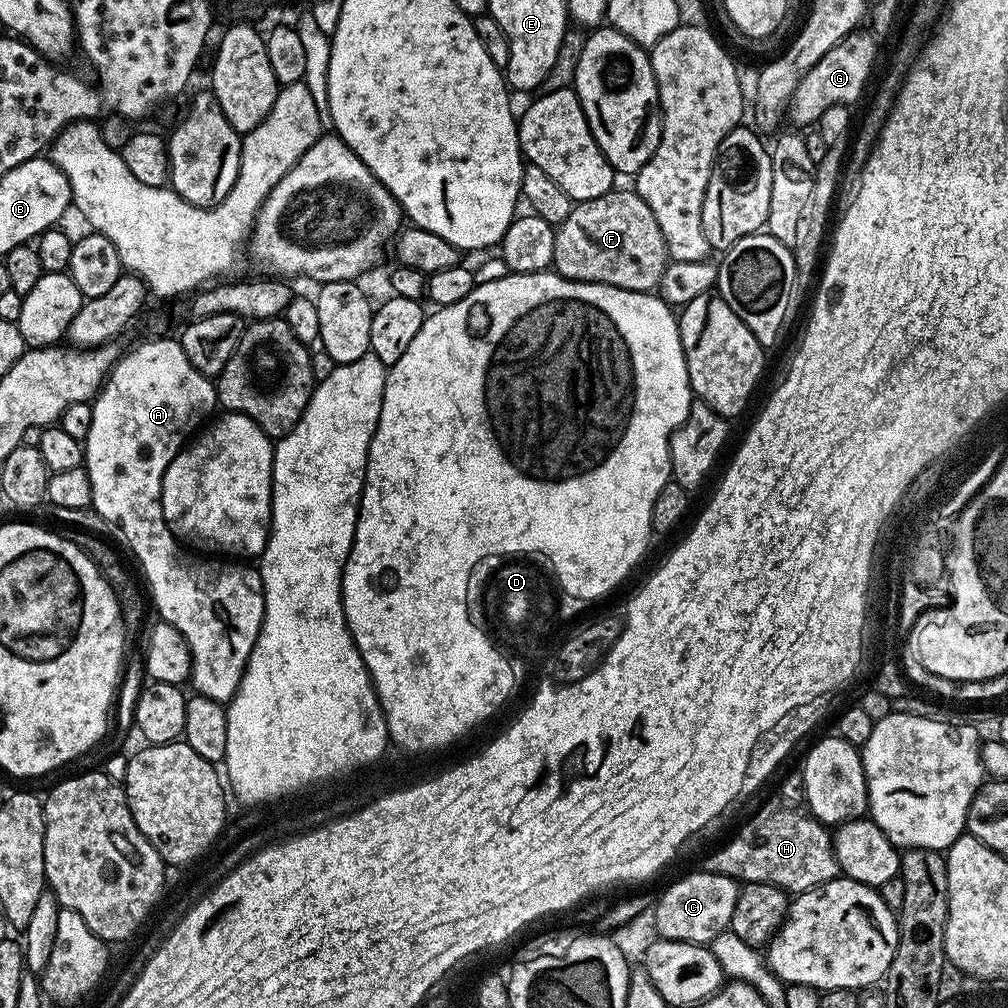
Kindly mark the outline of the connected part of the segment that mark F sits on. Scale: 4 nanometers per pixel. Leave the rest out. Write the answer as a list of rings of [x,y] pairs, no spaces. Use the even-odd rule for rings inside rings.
[[[611,191],[602,198],[581,200],[555,231],[551,267],[571,280],[652,292],[670,263],[658,218],[637,192]]]

